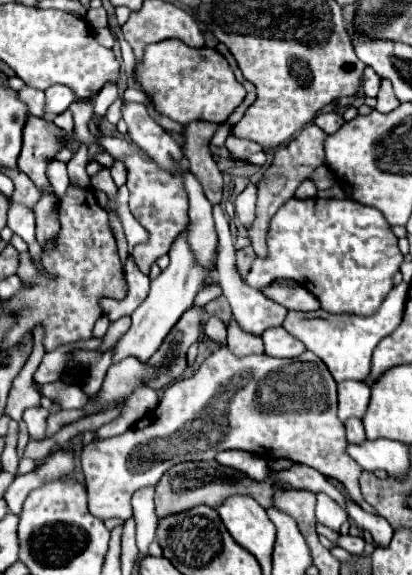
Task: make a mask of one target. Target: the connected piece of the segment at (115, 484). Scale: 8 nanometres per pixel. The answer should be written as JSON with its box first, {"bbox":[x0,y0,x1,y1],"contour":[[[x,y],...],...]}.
{"bbox":[82,348,378,520],"contour":[[[228,348],[210,354],[198,372],[192,378],[184,378],[166,388],[160,404],[148,412],[142,420],[138,420],[124,434],[90,442],[82,450],[82,470],[86,476],[88,490],[88,510],[92,516],[106,518],[122,518],[128,520],[132,516],[130,496],[144,486],[156,484],[170,466],[186,460],[214,460],[218,452],[224,450],[246,450],[266,458],[268,462],[278,458],[288,458],[296,464],[308,464],[322,472],[324,476],[334,476],[348,490],[350,496],[371,514],[378,512],[360,494],[360,476],[362,466],[354,462],[346,454],[348,438],[346,428],[338,422],[336,408],[336,382],[328,372],[326,364],[312,352],[304,352],[298,358],[272,358],[266,354],[236,358]]]}

